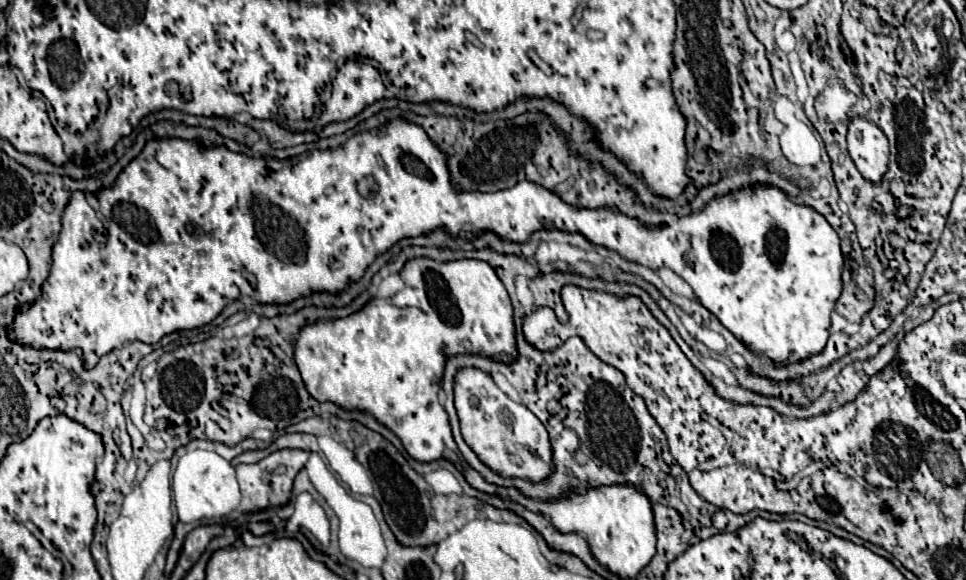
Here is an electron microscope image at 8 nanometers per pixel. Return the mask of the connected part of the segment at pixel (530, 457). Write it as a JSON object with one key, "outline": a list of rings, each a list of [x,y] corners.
{"outline":[[[461,368],[455,374],[455,408],[461,420],[461,434],[465,442],[473,448],[473,452],[493,470],[497,470],[501,476],[521,476],[529,478],[533,482],[543,480],[551,472],[551,444],[545,426],[539,422],[539,418],[527,410],[521,402],[511,400],[499,386],[493,382],[493,378],[479,370],[479,368]]]}

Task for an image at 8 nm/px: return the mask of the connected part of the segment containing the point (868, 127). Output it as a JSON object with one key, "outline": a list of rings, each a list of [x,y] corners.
{"outline":[[[853,118],[847,132],[847,148],[857,170],[871,182],[887,172],[889,142],[883,130],[869,118]]]}

